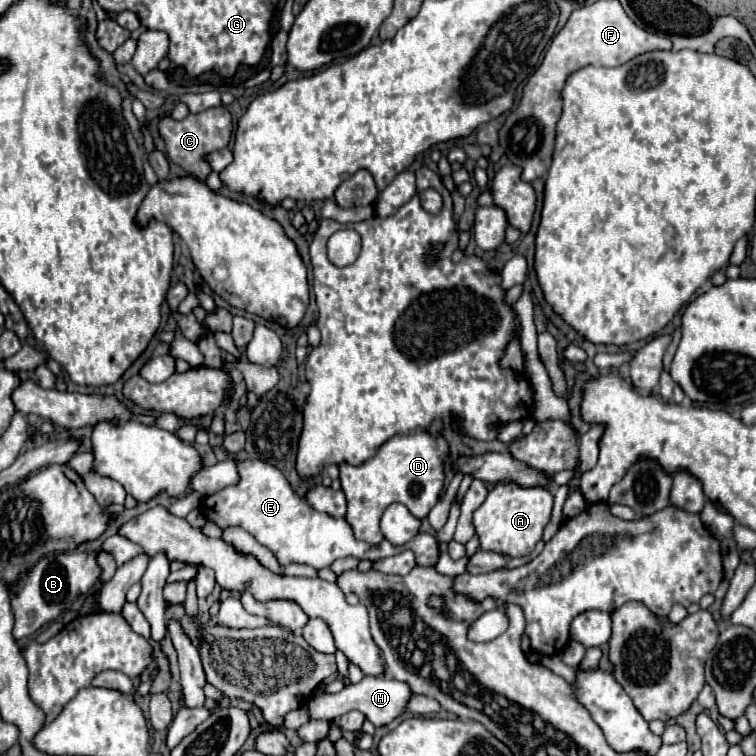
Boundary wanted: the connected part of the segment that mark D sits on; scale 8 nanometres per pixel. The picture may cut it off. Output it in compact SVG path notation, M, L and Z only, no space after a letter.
M429 430L393 436L385 442L373 458L361 466L341 464L341 486L347 496L347 522L355 532L355 538L369 544L379 544L381 530L379 520L385 508L393 502L405 504L411 514L425 518L429 510L437 504L439 494L445 484L445 462L449 456L449 444L441 432L433 434Z

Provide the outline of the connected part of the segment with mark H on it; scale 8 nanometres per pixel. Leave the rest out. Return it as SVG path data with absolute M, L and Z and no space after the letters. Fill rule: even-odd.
M363 676L363 680L359 684L351 684L337 694L323 694L323 692L315 694L309 700L309 710L311 710L313 720L317 720L317 718L335 720L335 718L347 714L349 710L361 710L375 726L387 726L389 722L393 722L397 716L401 716L405 712L411 696L413 696L413 692L411 692L407 682L399 682L393 678Z

